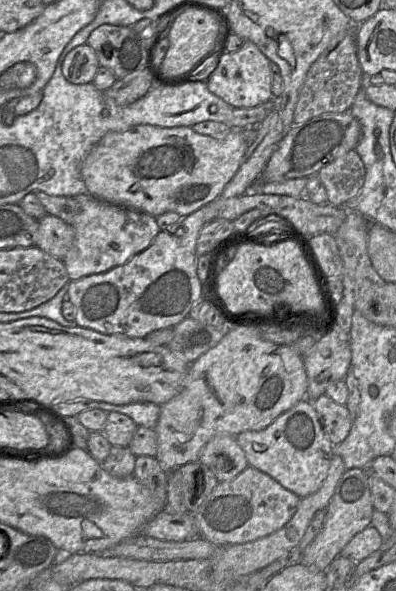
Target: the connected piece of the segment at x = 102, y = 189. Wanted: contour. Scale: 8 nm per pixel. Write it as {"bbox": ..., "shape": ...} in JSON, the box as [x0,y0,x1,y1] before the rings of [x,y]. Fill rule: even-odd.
{"bbox":[81,125,247,217],"shape":[[[137,125],[125,131],[105,134],[82,162],[81,176],[88,194],[94,198],[153,217],[169,211],[185,217],[220,196],[237,172],[247,147],[245,131],[241,129],[232,129],[224,138],[216,139],[196,133],[187,126]]]}

